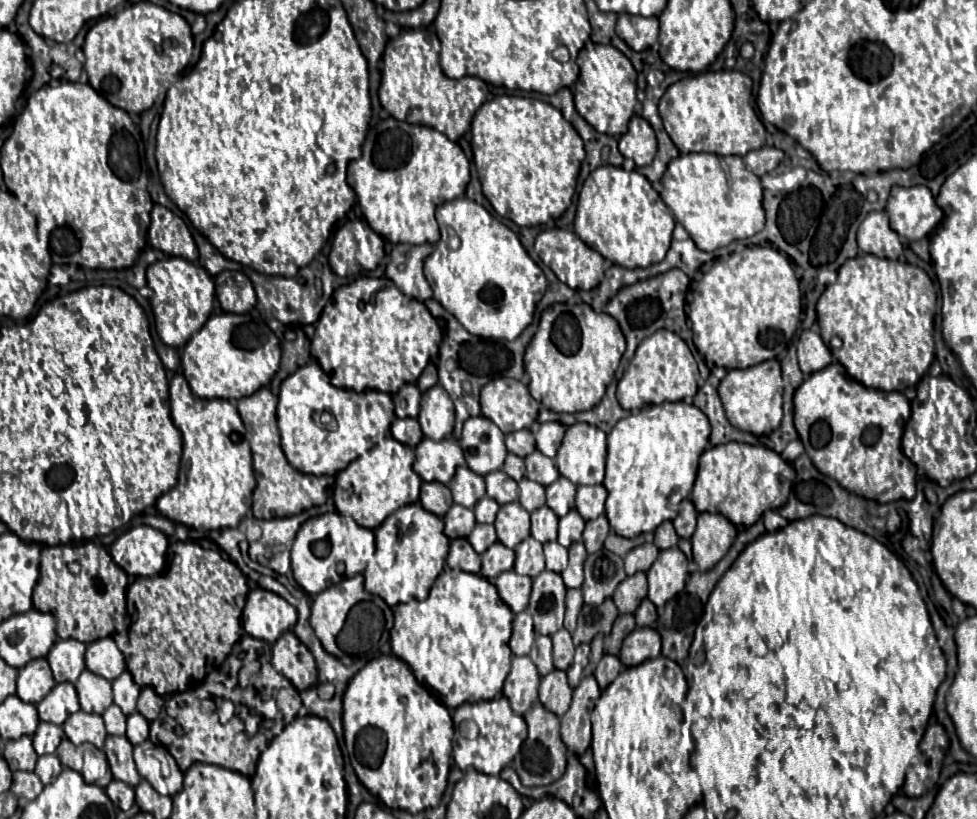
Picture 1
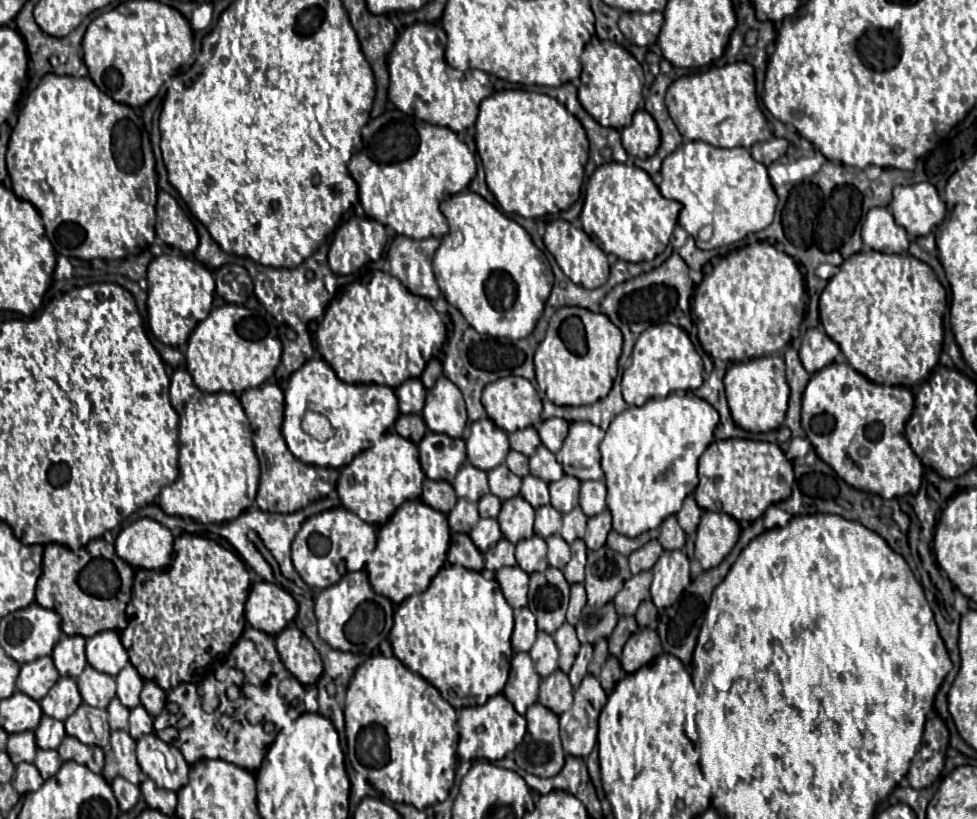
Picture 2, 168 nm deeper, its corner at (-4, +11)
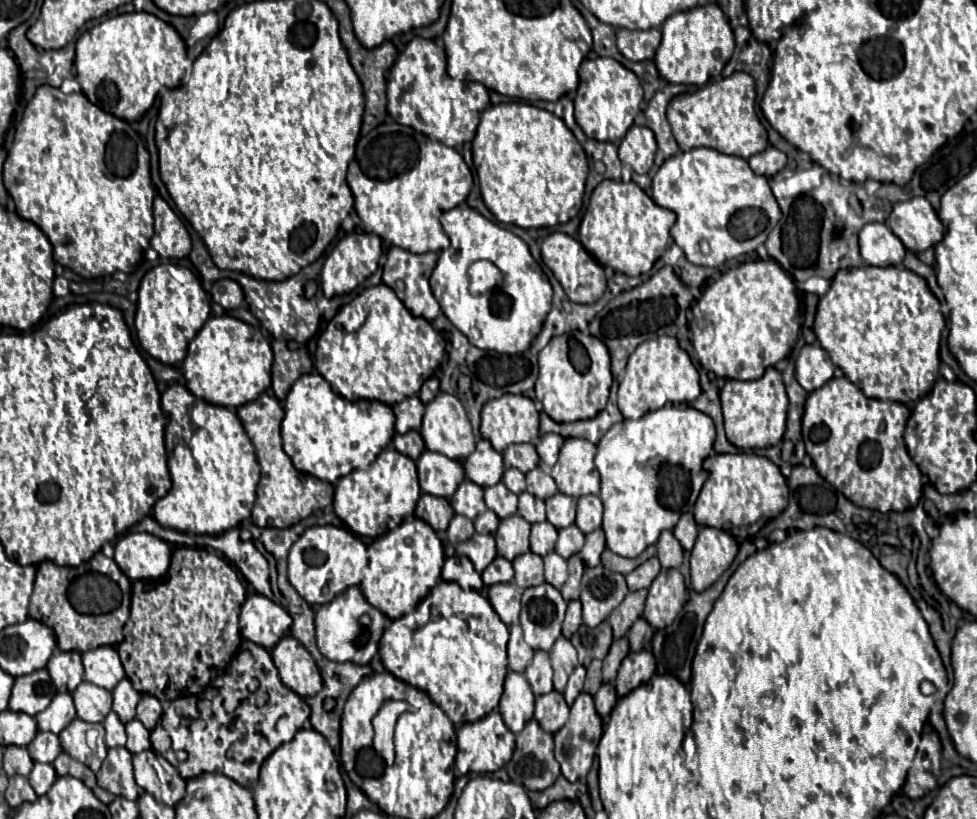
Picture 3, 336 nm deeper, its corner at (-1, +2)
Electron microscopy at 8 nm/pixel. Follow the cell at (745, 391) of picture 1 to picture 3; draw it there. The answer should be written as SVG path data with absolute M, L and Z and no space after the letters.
M767 368L767 372L759 380L727 380L719 392L719 400L725 416L727 440L731 444L743 450L755 450L769 448L781 442L789 405L781 372L777 372L775 368Z

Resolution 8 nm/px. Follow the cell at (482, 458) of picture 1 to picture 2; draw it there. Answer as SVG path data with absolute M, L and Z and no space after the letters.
M488 417L478 419L470 425L470 433L466 437L466 449L468 459L470 463L474 463L474 467L490 471L502 465L510 451L508 433Z

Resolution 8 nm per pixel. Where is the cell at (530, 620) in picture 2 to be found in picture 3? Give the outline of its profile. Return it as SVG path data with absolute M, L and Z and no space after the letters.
M519 624L511 626L507 654L509 654L509 670L513 670L513 672L525 672L527 664L533 658L533 648L523 640L523 632L521 632Z

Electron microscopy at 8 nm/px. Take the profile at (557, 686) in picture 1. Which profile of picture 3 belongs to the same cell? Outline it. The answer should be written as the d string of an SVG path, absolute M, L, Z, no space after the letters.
M549 692L543 696L535 698L535 720L539 722L539 726L549 732L555 734L569 718L569 706L563 700L561 692Z

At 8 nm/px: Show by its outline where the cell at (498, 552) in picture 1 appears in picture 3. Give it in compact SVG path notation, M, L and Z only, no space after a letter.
M497 556L485 570L483 570L483 582L485 586L491 586L491 584L509 584L513 582L513 566L509 560Z

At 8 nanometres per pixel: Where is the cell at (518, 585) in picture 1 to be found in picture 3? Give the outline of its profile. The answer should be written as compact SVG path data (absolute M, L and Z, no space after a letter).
M513 582L489 586L487 600L491 602L493 610L507 626L519 622L519 596L521 596L521 590Z

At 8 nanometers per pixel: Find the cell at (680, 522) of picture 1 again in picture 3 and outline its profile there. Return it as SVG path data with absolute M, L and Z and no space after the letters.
M689 512L681 516L679 524L677 524L675 530L673 530L675 538L681 542L683 550L687 550L687 552L693 548L693 544L695 544L695 540L697 540L697 532L699 532L699 526L695 524L693 514L689 514Z

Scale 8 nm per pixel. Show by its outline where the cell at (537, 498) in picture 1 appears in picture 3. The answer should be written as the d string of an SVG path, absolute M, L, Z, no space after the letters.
M529 492L519 494L519 516L523 516L529 524L545 520L545 502L531 496Z

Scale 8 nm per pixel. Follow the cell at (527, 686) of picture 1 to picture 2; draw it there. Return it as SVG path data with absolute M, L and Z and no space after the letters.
M516 653L510 667L510 677L504 687L504 695L512 701L520 715L538 701L538 683L540 675L534 669L534 663L528 653Z

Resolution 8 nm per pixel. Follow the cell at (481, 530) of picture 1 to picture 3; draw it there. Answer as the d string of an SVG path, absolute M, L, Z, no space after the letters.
M475 534L469 540L465 540L463 544L457 544L455 546L455 554L457 556L467 556L471 560L473 568L477 572L483 572L497 558L495 538L493 536Z

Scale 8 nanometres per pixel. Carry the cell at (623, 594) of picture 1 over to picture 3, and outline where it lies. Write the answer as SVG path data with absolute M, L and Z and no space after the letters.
M647 590L629 592L625 596L623 604L619 604L619 608L615 608L615 612L611 612L609 624L613 628L613 638L625 636L627 630L633 626L633 622L637 618L641 618L643 606L645 606L645 598L647 598Z

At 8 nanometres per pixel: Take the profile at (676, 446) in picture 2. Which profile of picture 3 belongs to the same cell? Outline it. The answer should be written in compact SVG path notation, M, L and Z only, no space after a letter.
M665 404L639 420L623 420L615 424L615 428L609 428L597 444L595 466L601 474L599 498L605 506L603 532L611 552L625 558L637 558L647 546L657 542L663 530L673 530L681 514L693 512L693 504L703 486L703 460L713 452L713 442L713 420L689 405Z

